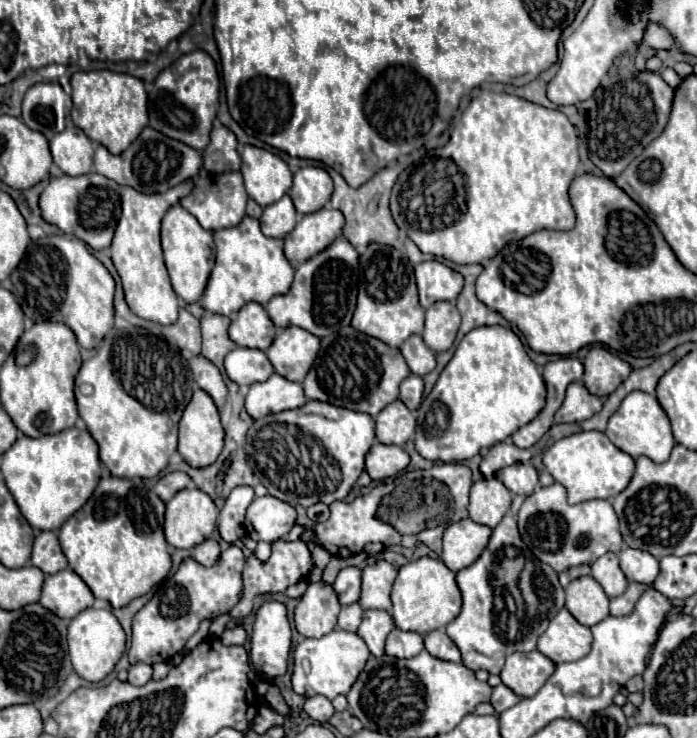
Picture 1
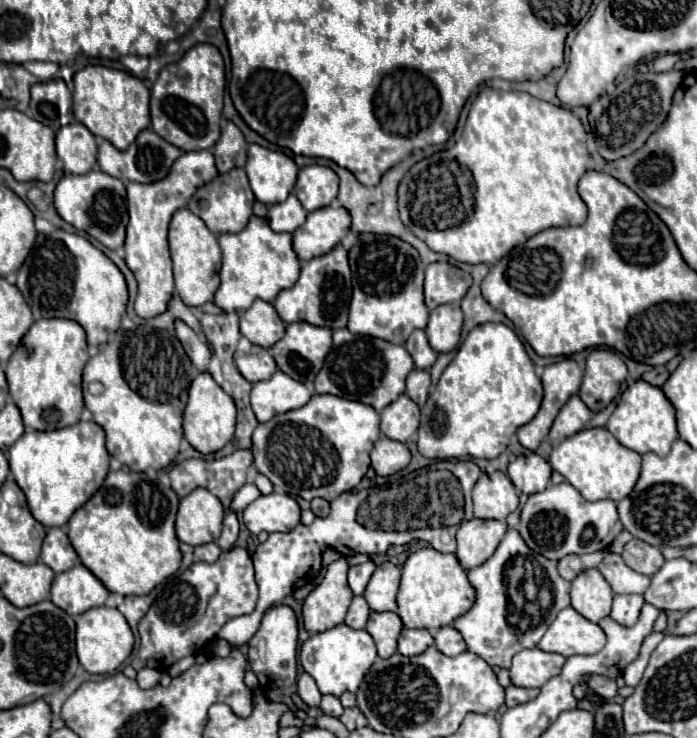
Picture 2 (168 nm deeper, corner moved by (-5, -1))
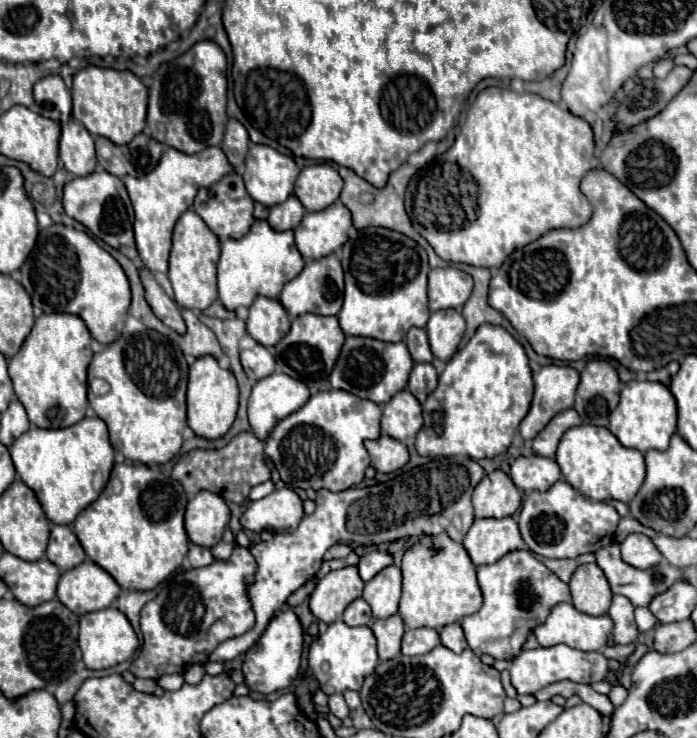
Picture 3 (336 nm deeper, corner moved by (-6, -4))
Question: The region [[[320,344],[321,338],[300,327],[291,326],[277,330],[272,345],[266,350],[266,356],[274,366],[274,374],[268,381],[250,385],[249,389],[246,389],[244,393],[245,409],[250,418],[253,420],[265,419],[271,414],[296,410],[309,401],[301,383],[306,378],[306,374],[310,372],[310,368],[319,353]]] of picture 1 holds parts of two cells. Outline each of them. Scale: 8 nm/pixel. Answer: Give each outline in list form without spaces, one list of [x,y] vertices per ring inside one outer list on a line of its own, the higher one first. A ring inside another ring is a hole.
[[[291,326],[277,330],[276,337],[266,356],[277,375],[303,383],[319,353],[321,338],[305,329]]]
[[[272,374],[268,381],[254,383],[246,389],[245,409],[253,420],[265,419],[271,414],[296,410],[305,405],[306,398],[302,384]]]

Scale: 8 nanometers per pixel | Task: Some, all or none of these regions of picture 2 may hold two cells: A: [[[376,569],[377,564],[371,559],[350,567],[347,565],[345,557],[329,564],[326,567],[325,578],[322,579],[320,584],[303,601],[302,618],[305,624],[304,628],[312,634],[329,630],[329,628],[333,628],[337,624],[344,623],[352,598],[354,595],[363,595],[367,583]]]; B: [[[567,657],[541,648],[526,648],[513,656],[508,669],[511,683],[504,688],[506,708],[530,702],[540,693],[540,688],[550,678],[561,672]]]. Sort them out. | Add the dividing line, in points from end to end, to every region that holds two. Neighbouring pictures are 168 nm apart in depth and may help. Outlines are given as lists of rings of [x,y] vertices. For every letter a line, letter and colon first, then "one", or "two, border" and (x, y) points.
A: two, border (350, 567), (347, 570), (347, 583), (353, 595)
B: two, border (511, 683), (522, 687), (537, 687), (539, 689)

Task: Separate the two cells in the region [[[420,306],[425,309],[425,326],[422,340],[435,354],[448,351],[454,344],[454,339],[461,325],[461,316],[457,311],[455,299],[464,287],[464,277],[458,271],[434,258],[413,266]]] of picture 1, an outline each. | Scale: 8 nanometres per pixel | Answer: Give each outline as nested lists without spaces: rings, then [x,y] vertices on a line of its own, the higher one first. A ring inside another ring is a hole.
[[[434,258],[413,266],[420,306],[430,308],[436,301],[457,299],[464,287],[464,277],[458,271]]]
[[[436,301],[425,309],[425,326],[422,340],[435,354],[448,351],[461,325],[461,316],[453,301]]]

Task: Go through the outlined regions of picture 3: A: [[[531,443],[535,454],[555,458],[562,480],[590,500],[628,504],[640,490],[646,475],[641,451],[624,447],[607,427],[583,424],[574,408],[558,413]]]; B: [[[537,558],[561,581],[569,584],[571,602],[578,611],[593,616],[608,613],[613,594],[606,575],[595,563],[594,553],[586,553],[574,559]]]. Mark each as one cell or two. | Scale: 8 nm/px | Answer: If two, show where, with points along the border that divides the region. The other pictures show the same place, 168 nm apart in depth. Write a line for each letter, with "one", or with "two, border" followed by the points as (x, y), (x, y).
A: two, border (582, 424), (570, 427), (561, 436), (556, 447), (555, 457)
B: two, border (594, 562), (582, 564), (571, 575), (568, 582)

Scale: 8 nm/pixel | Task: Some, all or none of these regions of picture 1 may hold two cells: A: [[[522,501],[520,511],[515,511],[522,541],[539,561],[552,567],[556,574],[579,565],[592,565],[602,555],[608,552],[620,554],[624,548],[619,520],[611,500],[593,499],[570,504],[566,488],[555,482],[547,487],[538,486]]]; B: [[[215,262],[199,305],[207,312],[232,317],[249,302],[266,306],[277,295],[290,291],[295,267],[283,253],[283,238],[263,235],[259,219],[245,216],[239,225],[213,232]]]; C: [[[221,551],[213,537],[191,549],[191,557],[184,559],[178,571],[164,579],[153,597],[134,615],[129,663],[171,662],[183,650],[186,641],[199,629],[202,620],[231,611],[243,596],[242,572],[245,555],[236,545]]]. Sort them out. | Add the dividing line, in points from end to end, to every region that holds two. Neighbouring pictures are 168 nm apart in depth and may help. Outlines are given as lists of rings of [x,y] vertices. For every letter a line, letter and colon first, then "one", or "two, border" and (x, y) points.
A: one
B: one
C: two, border (221, 551), (212, 566), (204, 566), (193, 557), (190, 557)

